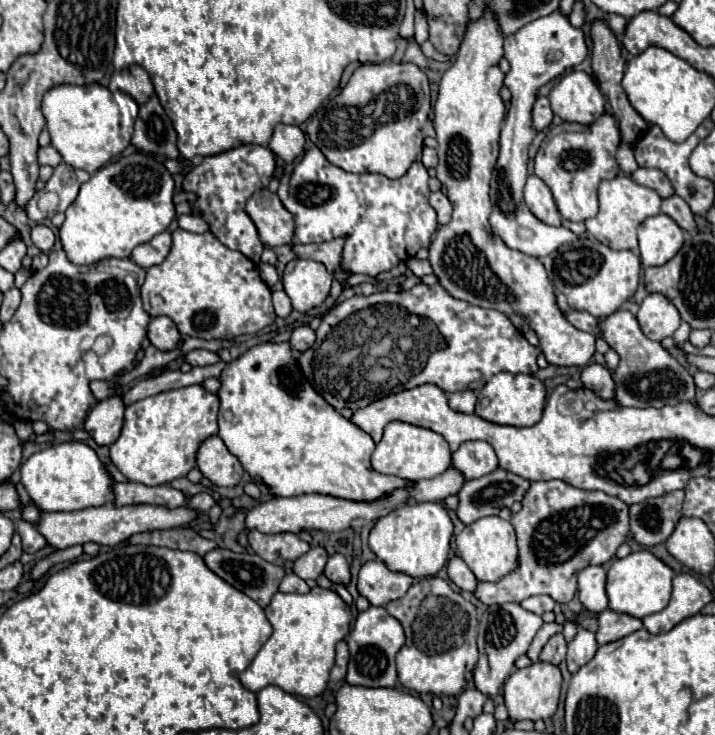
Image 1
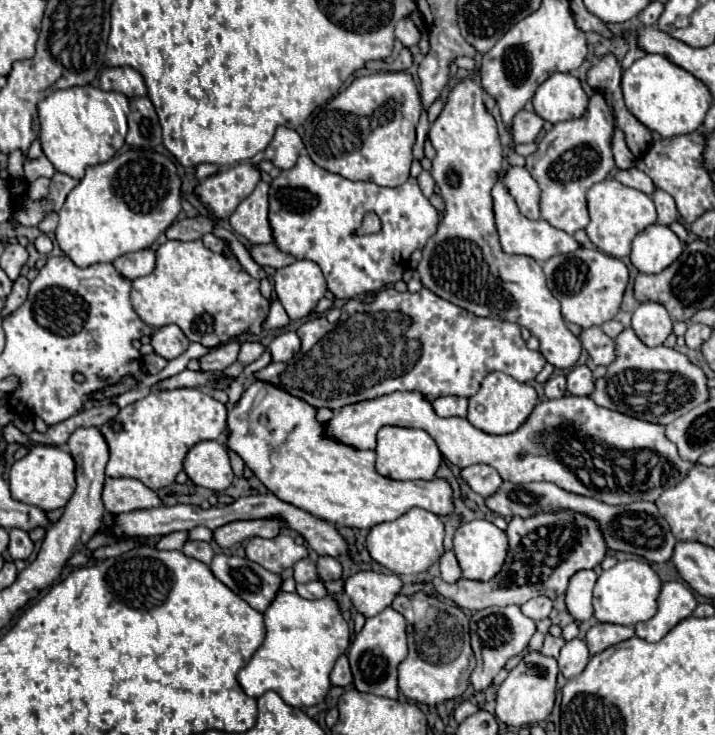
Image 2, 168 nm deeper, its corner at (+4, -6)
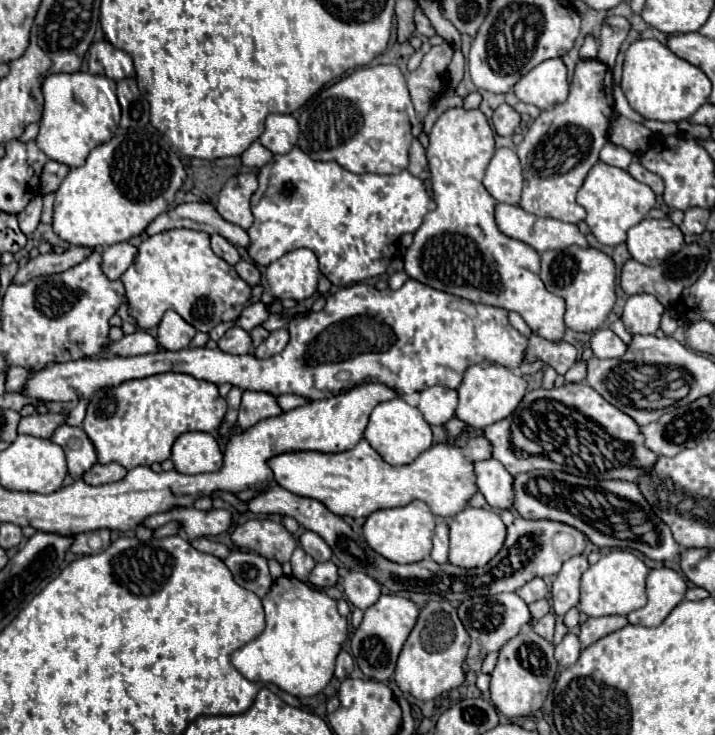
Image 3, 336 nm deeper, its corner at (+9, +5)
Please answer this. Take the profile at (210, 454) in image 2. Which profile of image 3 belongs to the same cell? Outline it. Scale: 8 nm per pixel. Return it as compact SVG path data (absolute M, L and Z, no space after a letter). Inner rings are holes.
M185 432L181 434L171 452L175 470L181 474L217 472L223 466L223 452L213 434Z

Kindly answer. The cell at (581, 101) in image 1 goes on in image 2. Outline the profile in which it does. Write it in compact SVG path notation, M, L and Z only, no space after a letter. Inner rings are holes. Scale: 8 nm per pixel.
M554 73L534 93L532 107L544 121L560 123L584 115L588 97L580 81L570 73Z

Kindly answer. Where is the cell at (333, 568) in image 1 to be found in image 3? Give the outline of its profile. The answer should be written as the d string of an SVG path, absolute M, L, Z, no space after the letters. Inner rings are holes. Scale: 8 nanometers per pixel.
M303 532L303 536L299 538L299 544L301 544L301 548L315 560L315 562L327 562L327 560L331 560L331 556L333 556L333 552L331 552L331 548L327 546L327 542L319 536L319 534L315 534L315 532Z

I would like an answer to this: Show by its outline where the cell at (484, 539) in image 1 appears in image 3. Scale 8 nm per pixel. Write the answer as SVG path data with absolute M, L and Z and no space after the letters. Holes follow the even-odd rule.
M465 508L451 518L449 538L451 538L449 562L461 568L477 568L477 566L485 566L501 550L505 540L505 524L501 522L495 510Z

